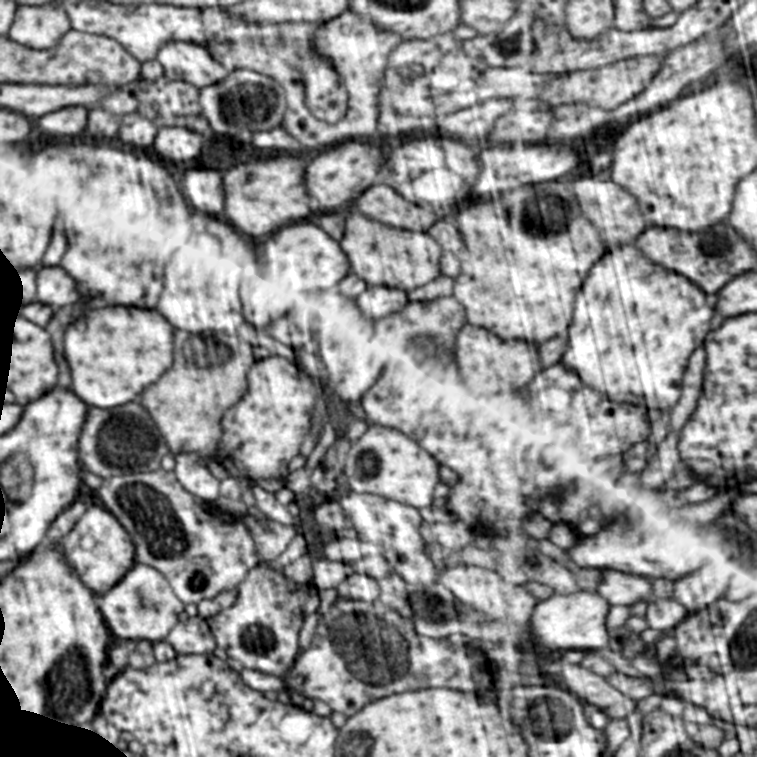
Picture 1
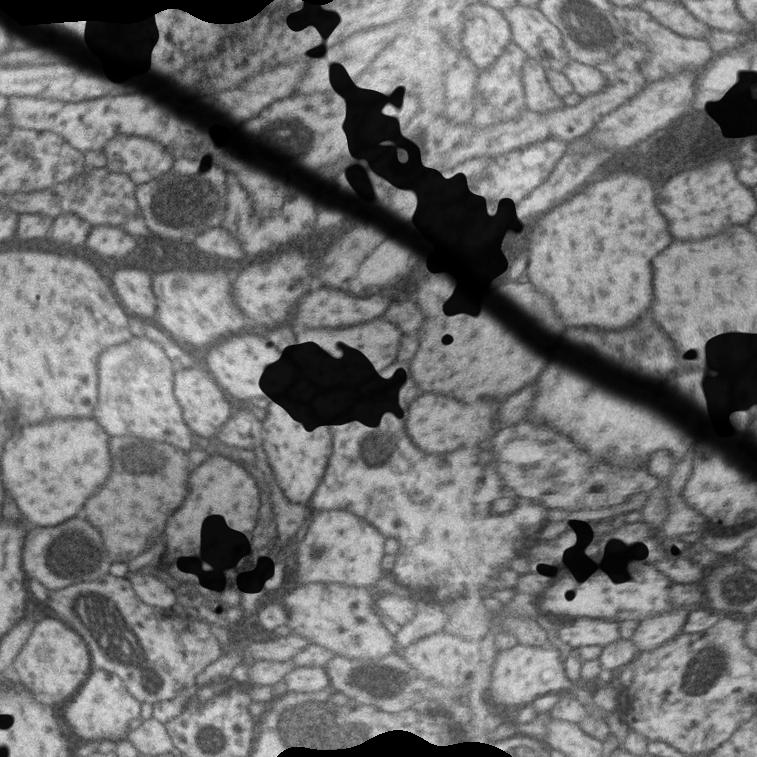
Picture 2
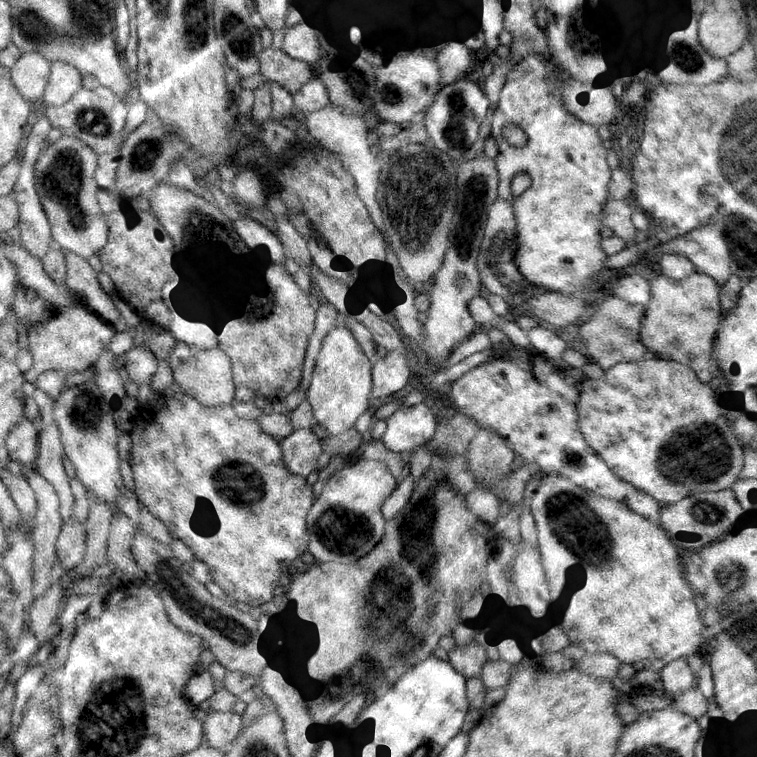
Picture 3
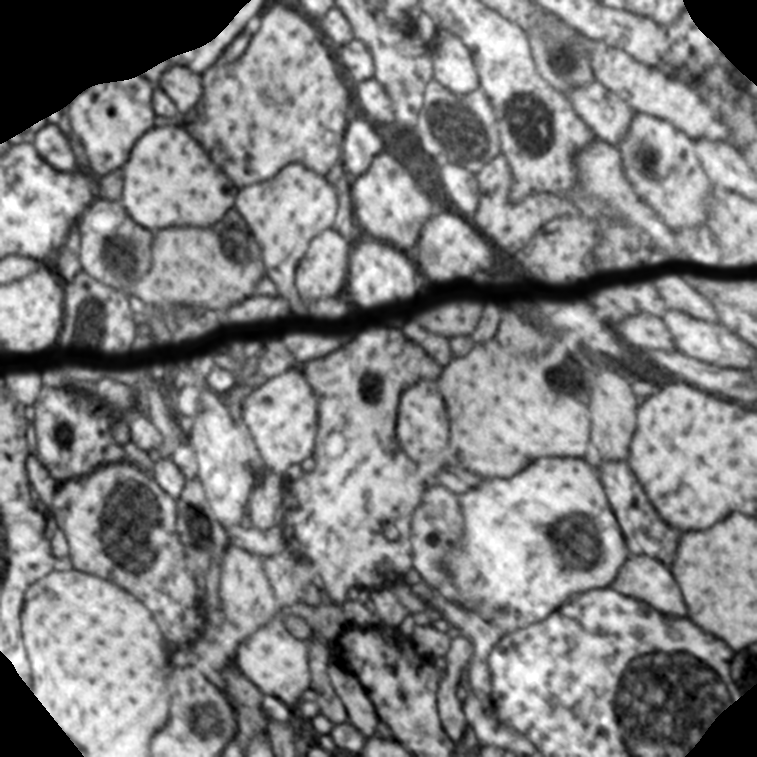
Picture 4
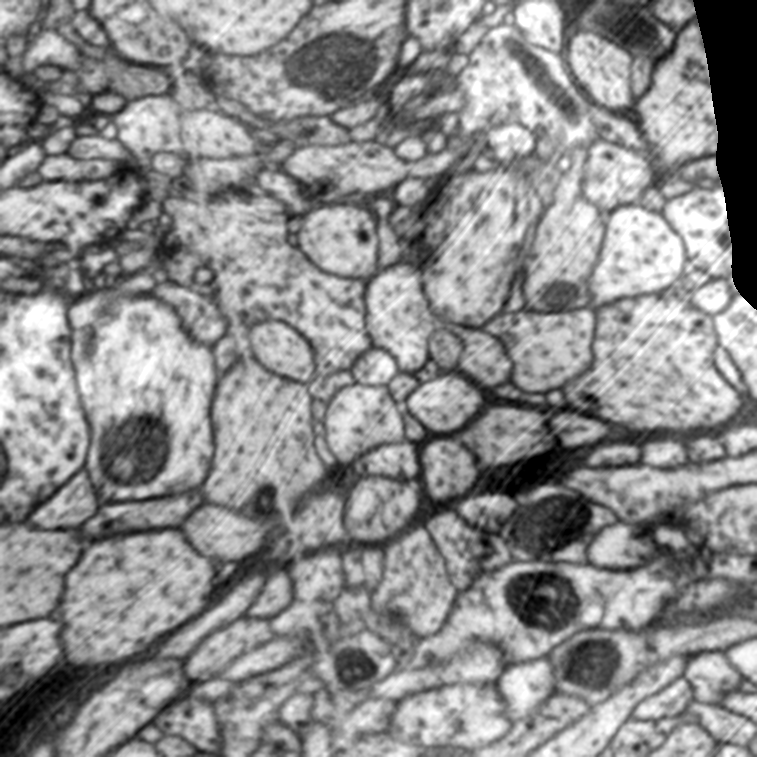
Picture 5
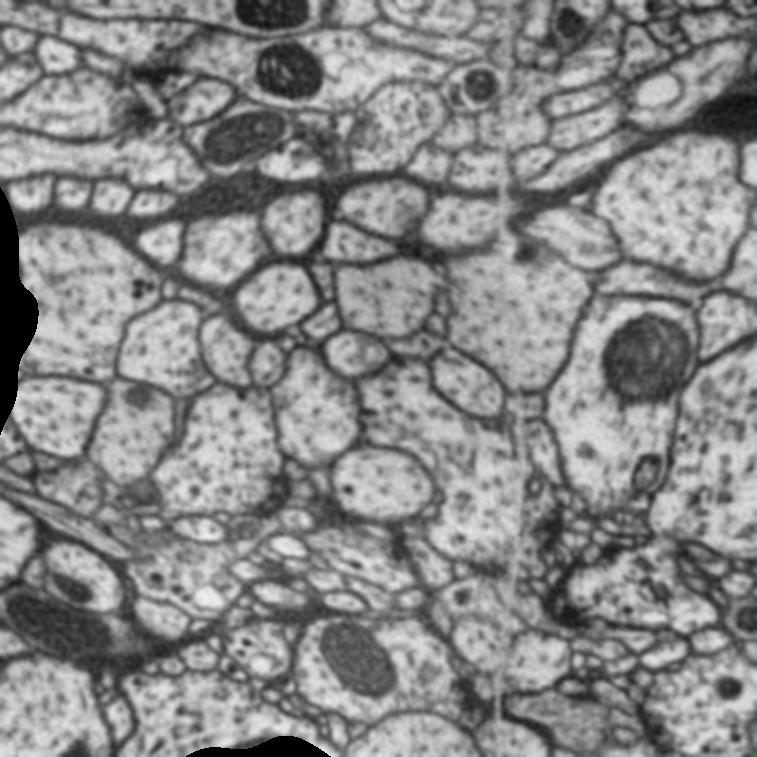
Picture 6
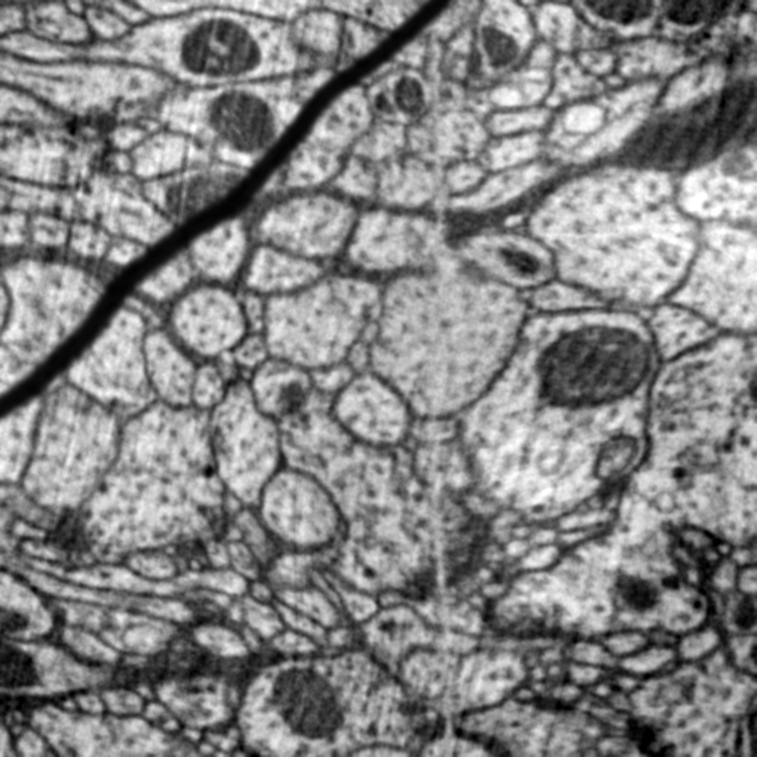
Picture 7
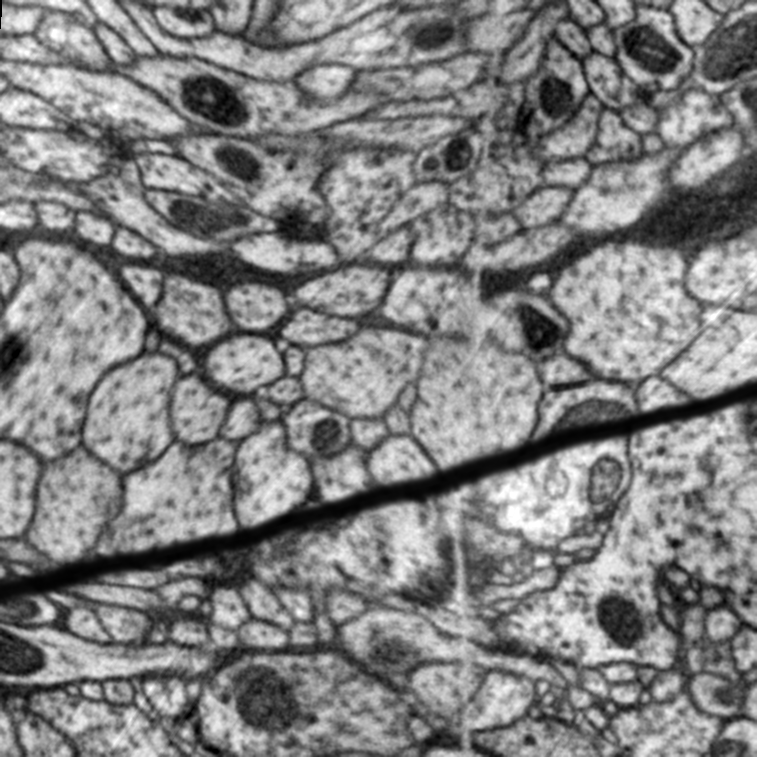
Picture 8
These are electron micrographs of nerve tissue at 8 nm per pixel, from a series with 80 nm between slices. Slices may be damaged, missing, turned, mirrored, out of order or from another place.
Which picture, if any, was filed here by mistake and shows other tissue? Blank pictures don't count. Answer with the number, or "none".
3

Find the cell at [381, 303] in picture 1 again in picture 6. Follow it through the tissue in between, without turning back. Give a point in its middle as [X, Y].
[351, 355]

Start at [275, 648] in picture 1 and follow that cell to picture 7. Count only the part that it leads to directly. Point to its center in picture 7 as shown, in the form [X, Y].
[196, 699]

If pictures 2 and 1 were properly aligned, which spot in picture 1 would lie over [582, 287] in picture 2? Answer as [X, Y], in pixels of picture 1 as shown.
[662, 197]

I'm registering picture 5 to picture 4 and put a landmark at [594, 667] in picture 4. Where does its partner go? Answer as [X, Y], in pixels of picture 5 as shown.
[20, 418]

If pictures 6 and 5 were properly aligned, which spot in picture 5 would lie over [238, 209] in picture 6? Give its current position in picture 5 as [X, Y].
[510, 463]

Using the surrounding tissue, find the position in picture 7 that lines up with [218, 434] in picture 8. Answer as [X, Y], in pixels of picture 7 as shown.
[192, 400]

